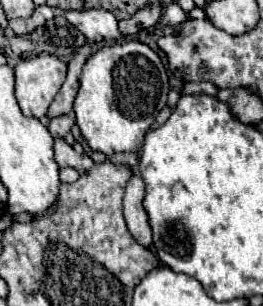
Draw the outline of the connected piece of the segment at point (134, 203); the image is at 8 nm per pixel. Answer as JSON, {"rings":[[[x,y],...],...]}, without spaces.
{"rings":[[[132,175],[126,189],[124,189],[124,219],[132,237],[140,243],[150,247],[150,225],[146,221],[146,213],[142,209],[144,199],[144,179],[140,175]]]}

